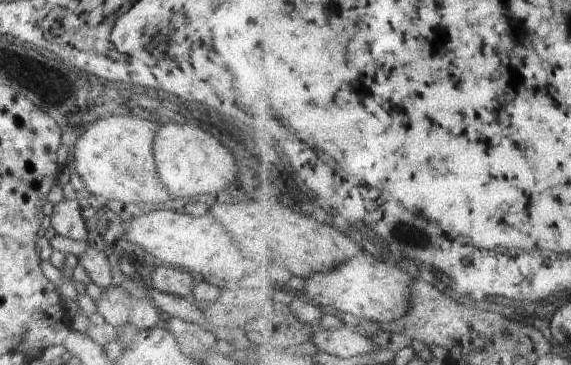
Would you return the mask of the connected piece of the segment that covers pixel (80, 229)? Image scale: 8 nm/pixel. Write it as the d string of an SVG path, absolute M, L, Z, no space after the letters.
M64 199L56 203L50 219L51 226L58 235L74 239L74 241L80 241L80 243L82 241L86 242L86 223L82 219L82 211L80 211L78 201Z

